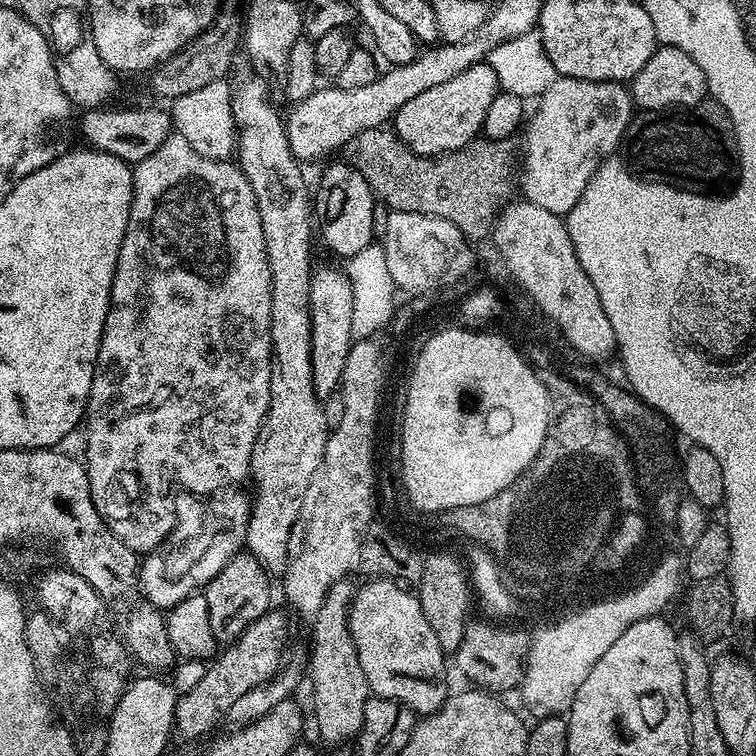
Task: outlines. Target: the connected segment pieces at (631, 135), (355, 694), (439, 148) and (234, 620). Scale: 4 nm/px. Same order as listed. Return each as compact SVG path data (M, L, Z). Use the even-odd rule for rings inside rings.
M701 102L692 108L663 108L653 112L637 111L631 122L628 123L627 130L624 131L622 156L629 169L641 180L651 180L657 184L670 184L673 188L724 190L738 176L736 135L726 110L721 104L715 102Z
M347 579L334 582L334 586L330 586L330 590L326 594L326 602L322 602L322 610L318 610L318 614L310 622L312 628L312 700L316 703L316 728L324 735L324 740L328 744L340 744L343 740L351 741L353 738L359 736L360 727L362 726L362 714L364 713L364 703L370 699L368 690L368 683L366 682L366 674L362 674L362 662L358 662L358 650L354 646L354 638L348 629L348 611L352 605L352 598L354 595L353 585L348 585Z
M487 62L471 64L462 74L442 82L442 86L430 86L415 98L410 98L394 117L396 136L415 156L441 156L444 152L457 152L477 139L483 129L486 110L501 91L498 74L494 74Z
M247 550L239 552L233 560L226 562L226 566L222 566L222 570L218 570L218 574L202 592L210 610L210 630L214 630L217 641L236 640L249 625L248 618L254 622L254 618L262 618L262 608L273 607L272 584L268 580L271 580L270 573ZM248 602L258 602L262 606L252 608Z

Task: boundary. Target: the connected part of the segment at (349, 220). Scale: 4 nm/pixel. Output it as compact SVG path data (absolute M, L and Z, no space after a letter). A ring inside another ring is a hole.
M351 163L332 164L320 176L320 185L314 188L314 216L318 221L318 236L336 256L347 258L354 254L362 254L366 246L374 243L373 211L376 204L372 187L362 178L362 174Z

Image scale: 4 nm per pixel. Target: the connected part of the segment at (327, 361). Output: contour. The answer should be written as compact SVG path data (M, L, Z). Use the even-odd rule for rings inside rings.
M317 267L310 282L310 326L312 327L312 345L310 362L312 377L317 396L328 398L340 387L340 379L346 366L346 354L354 343L352 319L354 318L354 294L348 281L347 271L336 268Z

